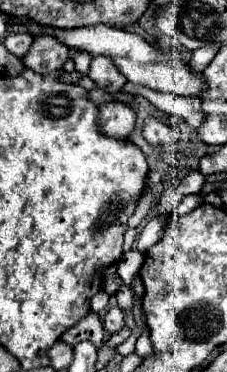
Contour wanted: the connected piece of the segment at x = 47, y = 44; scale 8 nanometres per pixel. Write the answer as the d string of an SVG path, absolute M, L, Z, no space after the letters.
M41 34L41 36L33 36L33 44L29 52L23 56L23 64L33 72L47 74L63 68L67 56L69 56L67 46L63 46L55 36Z

